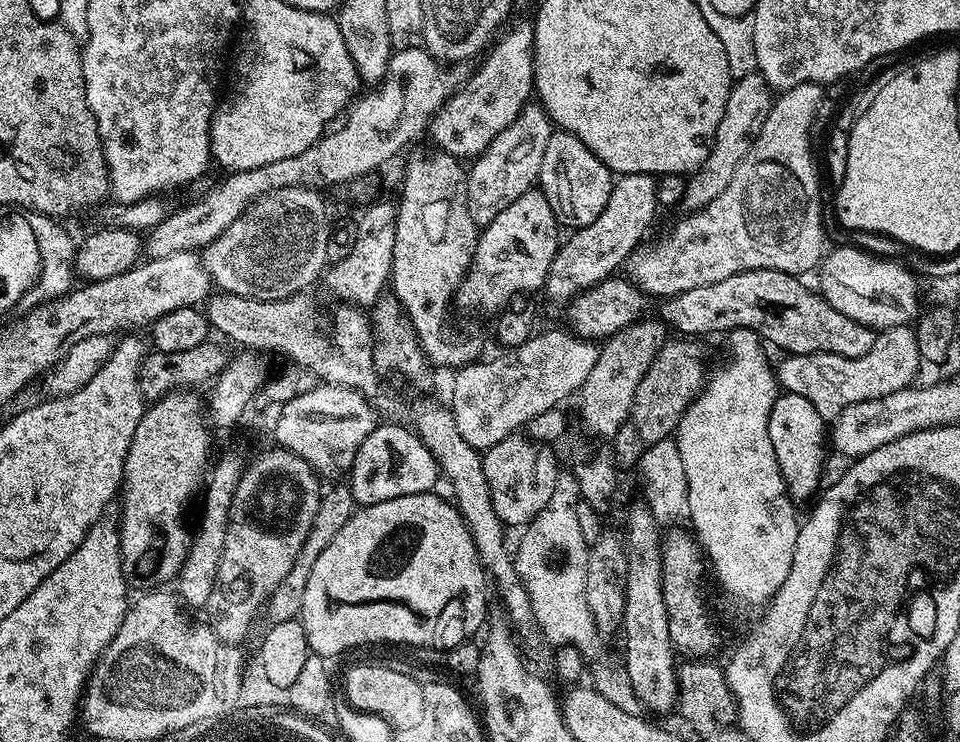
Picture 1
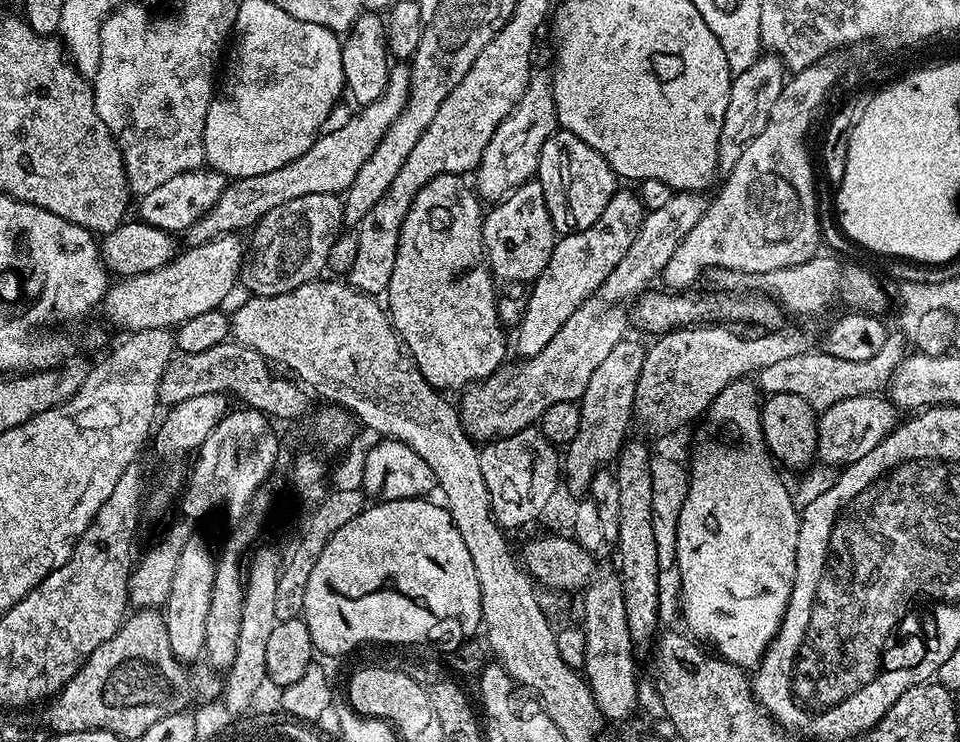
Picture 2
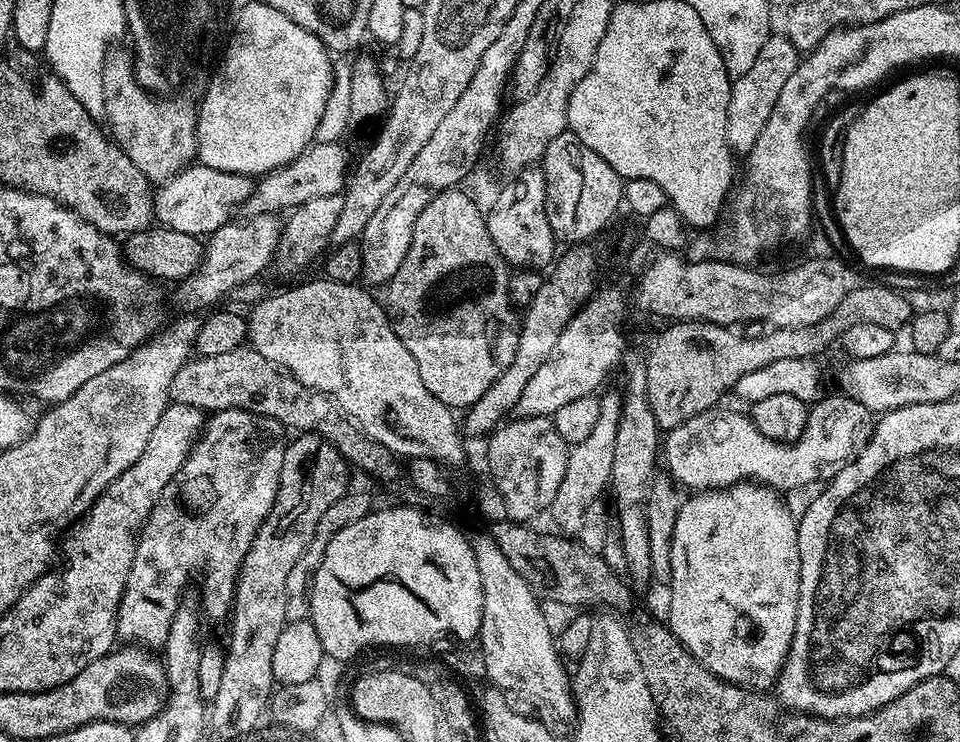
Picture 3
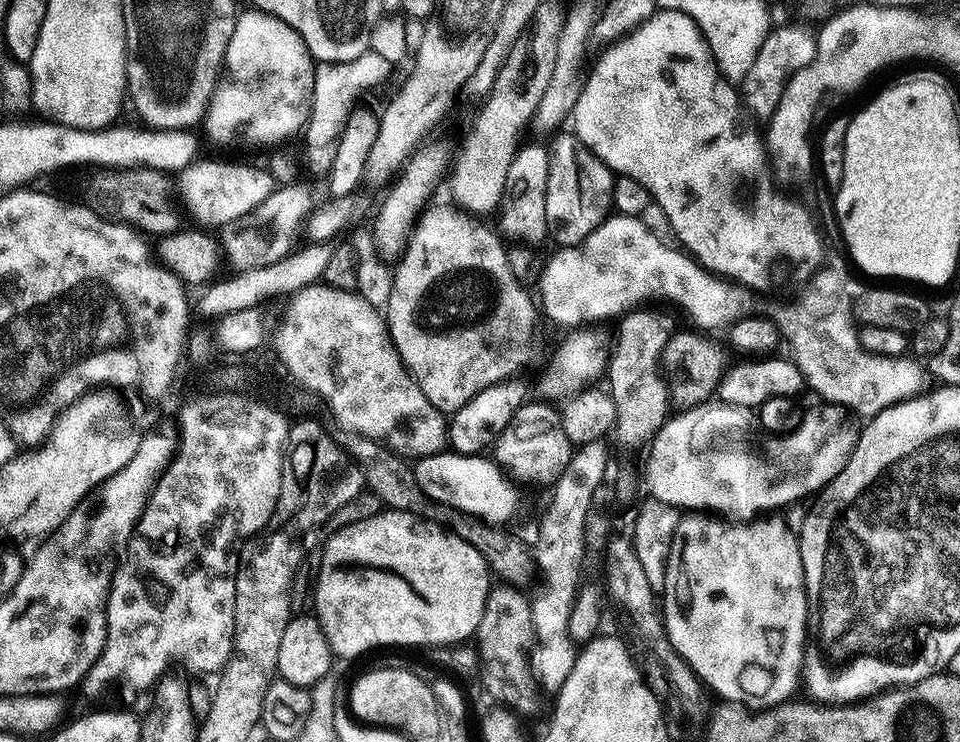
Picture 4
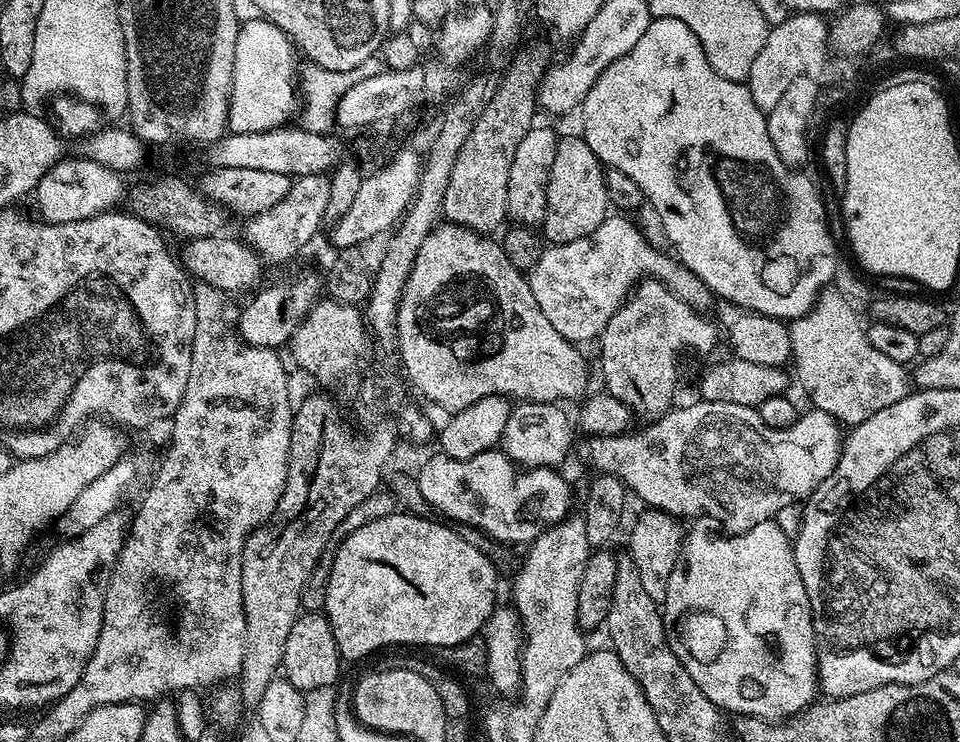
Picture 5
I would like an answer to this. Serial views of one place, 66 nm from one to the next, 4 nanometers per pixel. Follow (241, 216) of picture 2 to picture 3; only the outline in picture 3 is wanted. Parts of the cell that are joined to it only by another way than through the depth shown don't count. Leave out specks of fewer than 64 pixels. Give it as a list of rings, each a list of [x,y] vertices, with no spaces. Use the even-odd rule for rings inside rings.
[[[340,142],[313,143],[289,164],[284,164],[275,172],[259,177],[251,194],[242,205],[243,215],[251,218],[266,212],[278,214],[282,212],[282,208],[291,210],[314,198],[326,198],[327,195],[343,193],[344,185],[350,175],[350,160],[348,164],[348,152],[342,145]]]

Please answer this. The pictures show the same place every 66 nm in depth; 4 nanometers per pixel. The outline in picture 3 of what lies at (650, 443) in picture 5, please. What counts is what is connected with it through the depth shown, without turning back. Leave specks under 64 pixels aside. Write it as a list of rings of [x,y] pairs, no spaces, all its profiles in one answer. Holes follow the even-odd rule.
[[[825,394],[816,401],[815,404],[811,405],[808,410],[808,421],[800,437],[795,440],[792,444],[783,444],[777,440],[772,440],[769,436],[763,436],[758,430],[758,426],[754,426],[751,415],[745,414],[744,416],[740,412],[720,412],[721,410],[713,411],[711,414],[705,414],[703,416],[695,416],[690,418],[686,422],[682,422],[677,426],[677,428],[671,429],[663,437],[662,440],[662,464],[664,464],[668,469],[666,469],[667,475],[671,477],[677,485],[683,486],[688,490],[711,490],[714,488],[728,488],[731,484],[739,484],[744,481],[752,481],[757,484],[763,484],[769,488],[775,488],[781,493],[786,493],[790,491],[792,487],[803,486],[808,482],[814,482],[815,480],[824,480],[826,474],[824,474],[824,468],[828,468],[831,464],[836,464],[835,466],[843,466],[845,464],[852,463],[853,460],[858,458],[858,454],[862,454],[862,450],[866,450],[866,446],[870,442],[872,437],[872,430],[874,427],[874,413],[870,411],[866,406],[862,406],[862,402],[858,402],[854,398],[843,394],[835,394],[836,396],[831,396],[831,394]]]

